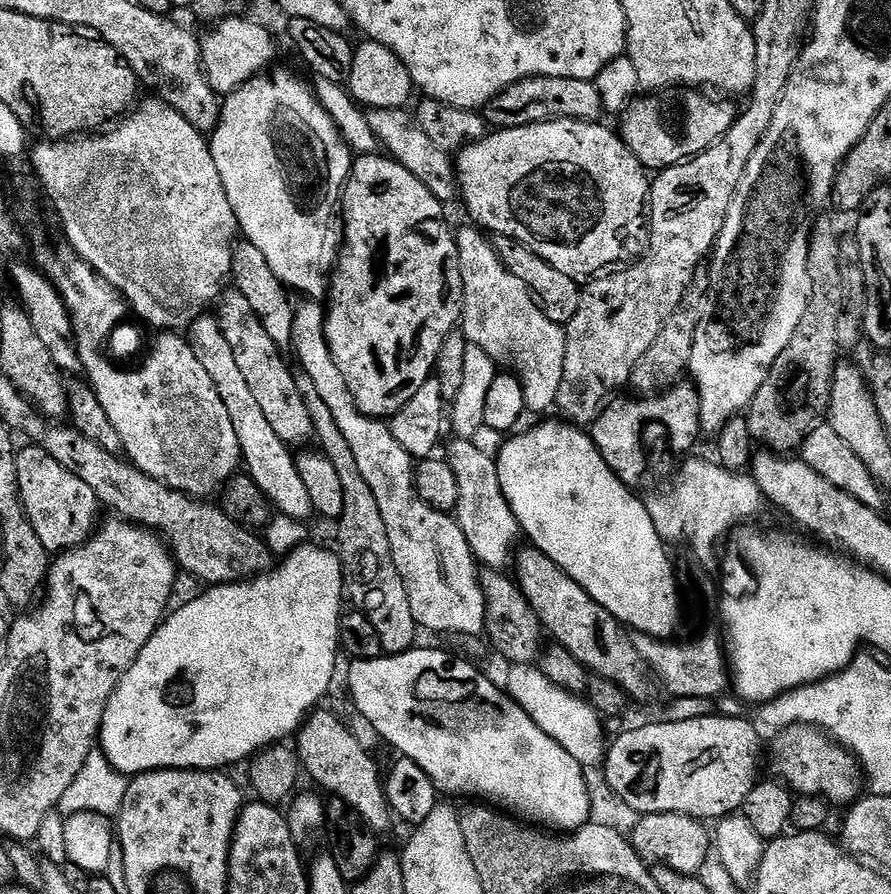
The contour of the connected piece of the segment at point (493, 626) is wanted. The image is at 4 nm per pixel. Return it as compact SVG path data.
M488 570L480 577L480 585L486 598L486 636L492 639L492 644L508 659L509 665L531 664L535 665L542 655L546 644L546 633L540 623L538 614L530 606L524 592L511 575L500 570Z

